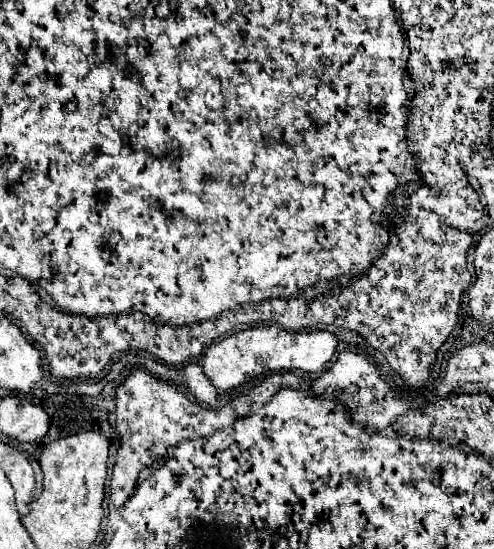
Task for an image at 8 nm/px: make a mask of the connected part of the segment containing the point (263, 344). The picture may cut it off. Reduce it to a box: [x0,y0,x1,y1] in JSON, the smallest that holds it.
[202,326,337,394]

